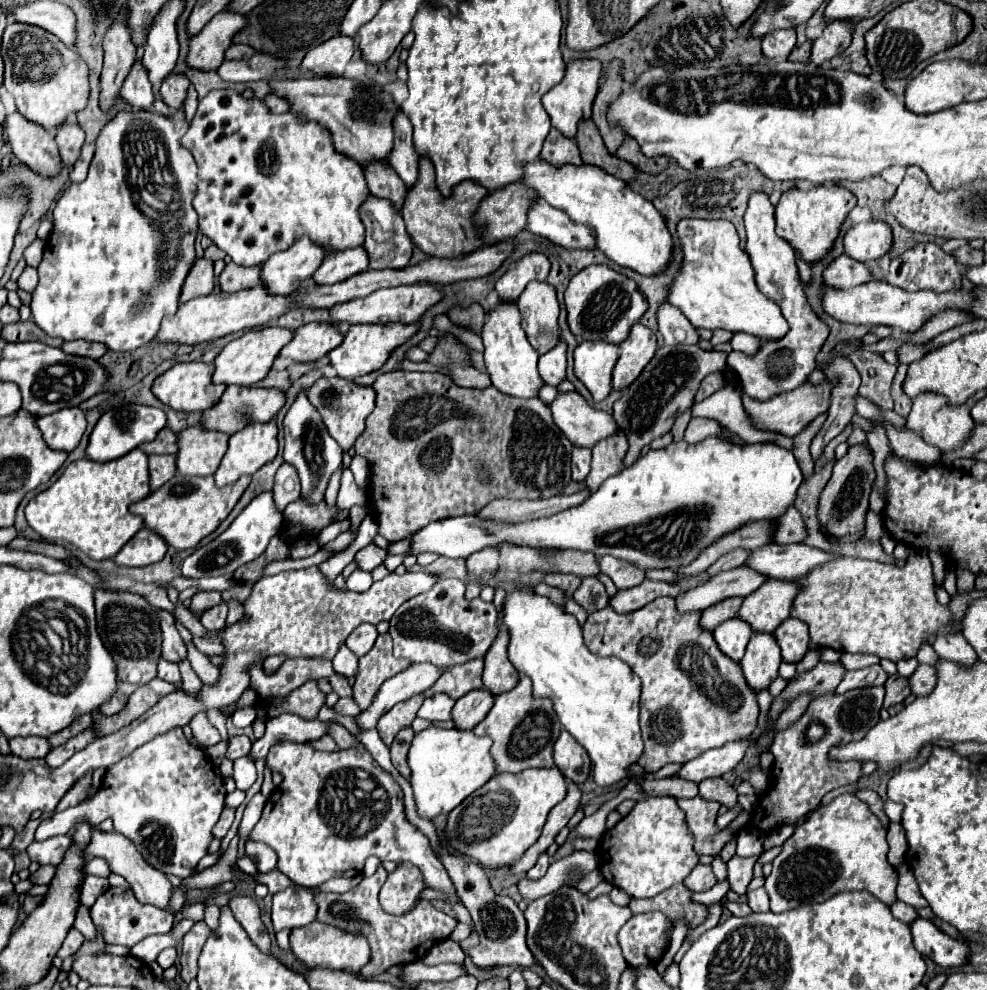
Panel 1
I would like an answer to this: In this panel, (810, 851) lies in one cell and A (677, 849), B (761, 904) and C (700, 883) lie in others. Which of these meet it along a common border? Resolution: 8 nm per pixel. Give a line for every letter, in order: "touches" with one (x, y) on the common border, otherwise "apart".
A: apart
B: touches (768, 897)
C: apart

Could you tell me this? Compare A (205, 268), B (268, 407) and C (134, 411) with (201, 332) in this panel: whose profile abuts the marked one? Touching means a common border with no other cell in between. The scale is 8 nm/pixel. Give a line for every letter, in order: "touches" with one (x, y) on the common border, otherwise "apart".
A: touches (196, 297)
B: apart
C: apart

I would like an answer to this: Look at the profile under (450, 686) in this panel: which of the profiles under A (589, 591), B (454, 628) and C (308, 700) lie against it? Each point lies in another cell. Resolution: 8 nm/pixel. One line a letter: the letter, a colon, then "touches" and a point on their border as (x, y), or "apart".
A: apart
B: touches (465, 662)
C: apart

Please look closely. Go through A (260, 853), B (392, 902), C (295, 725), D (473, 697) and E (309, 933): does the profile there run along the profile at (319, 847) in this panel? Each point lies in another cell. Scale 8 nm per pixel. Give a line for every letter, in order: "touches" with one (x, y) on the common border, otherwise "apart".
A: touches (267, 845)
B: touches (418, 868)
C: touches (285, 740)
D: apart
E: apart

